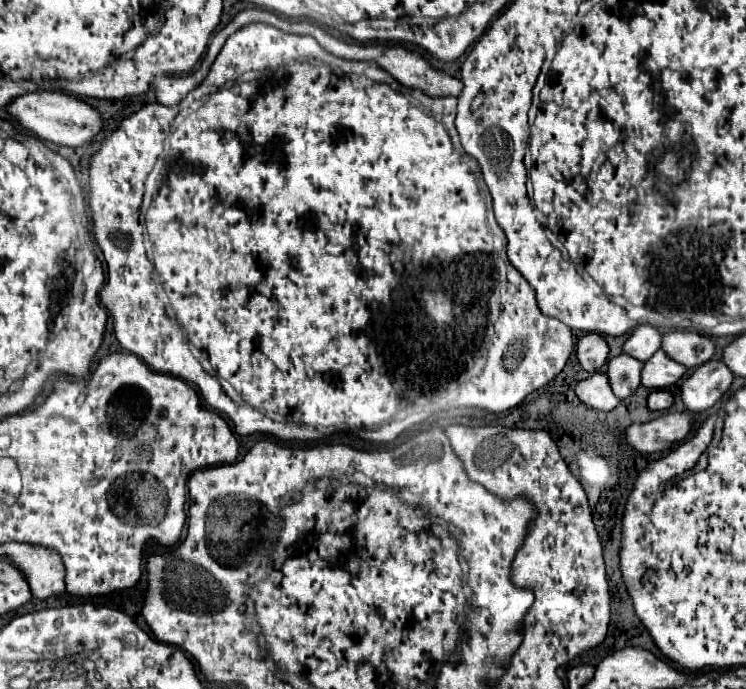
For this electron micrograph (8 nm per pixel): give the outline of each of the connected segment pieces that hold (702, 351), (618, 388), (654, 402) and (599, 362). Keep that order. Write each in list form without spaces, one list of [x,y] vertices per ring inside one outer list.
[[[689,330],[665,332],[661,348],[665,350],[665,354],[669,354],[669,358],[685,364],[687,368],[697,368],[709,362],[715,354],[715,342],[709,336]]]
[[[619,354],[619,356],[609,360],[607,376],[609,376],[613,392],[621,400],[631,396],[639,388],[639,384],[641,384],[641,366],[643,366],[643,362],[629,356],[629,354]]]
[[[655,390],[647,398],[649,410],[667,410],[673,404],[673,392],[669,390]]]
[[[587,334],[577,344],[577,360],[587,372],[597,372],[607,362],[609,344],[601,334]]]

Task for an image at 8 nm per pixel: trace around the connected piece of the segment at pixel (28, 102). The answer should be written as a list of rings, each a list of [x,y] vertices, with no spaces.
[[[33,92],[25,94],[13,100],[13,104],[7,108],[25,128],[35,132],[39,138],[55,142],[59,146],[79,148],[91,142],[101,130],[103,130],[103,116],[101,112],[87,104],[81,98],[69,96],[65,92]]]

